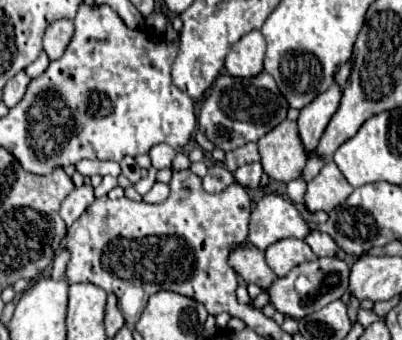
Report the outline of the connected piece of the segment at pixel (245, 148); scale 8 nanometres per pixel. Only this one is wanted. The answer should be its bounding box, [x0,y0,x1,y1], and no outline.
[224,143,260,173]

